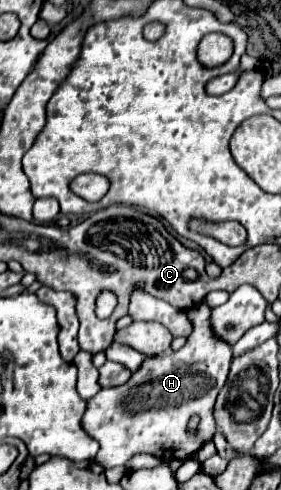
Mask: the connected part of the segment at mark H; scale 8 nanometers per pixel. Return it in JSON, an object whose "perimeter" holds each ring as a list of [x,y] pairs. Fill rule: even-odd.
{"perimeter":[[[204,302],[188,310],[188,320],[192,324],[192,334],[180,350],[146,358],[140,368],[132,372],[126,384],[102,388],[88,400],[88,408],[82,416],[82,428],[100,444],[96,462],[102,468],[126,466],[134,454],[142,452],[160,460],[186,460],[192,458],[206,442],[212,442],[216,434],[212,408],[228,378],[232,346],[214,334],[210,308]],[[194,414],[200,416],[198,434],[188,436],[186,424]]]}

